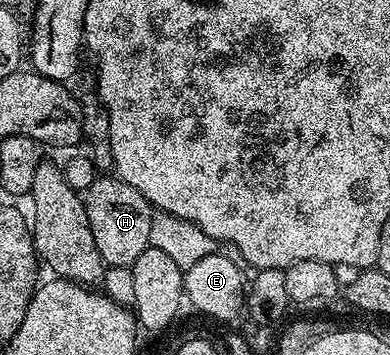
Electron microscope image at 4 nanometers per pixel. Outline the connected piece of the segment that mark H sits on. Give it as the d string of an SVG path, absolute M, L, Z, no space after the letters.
M116 175L98 176L91 187L84 190L83 198L87 219L90 220L91 235L94 236L95 247L98 248L104 264L133 266L135 259L139 259L139 255L150 248L151 223L155 210L148 199Z

